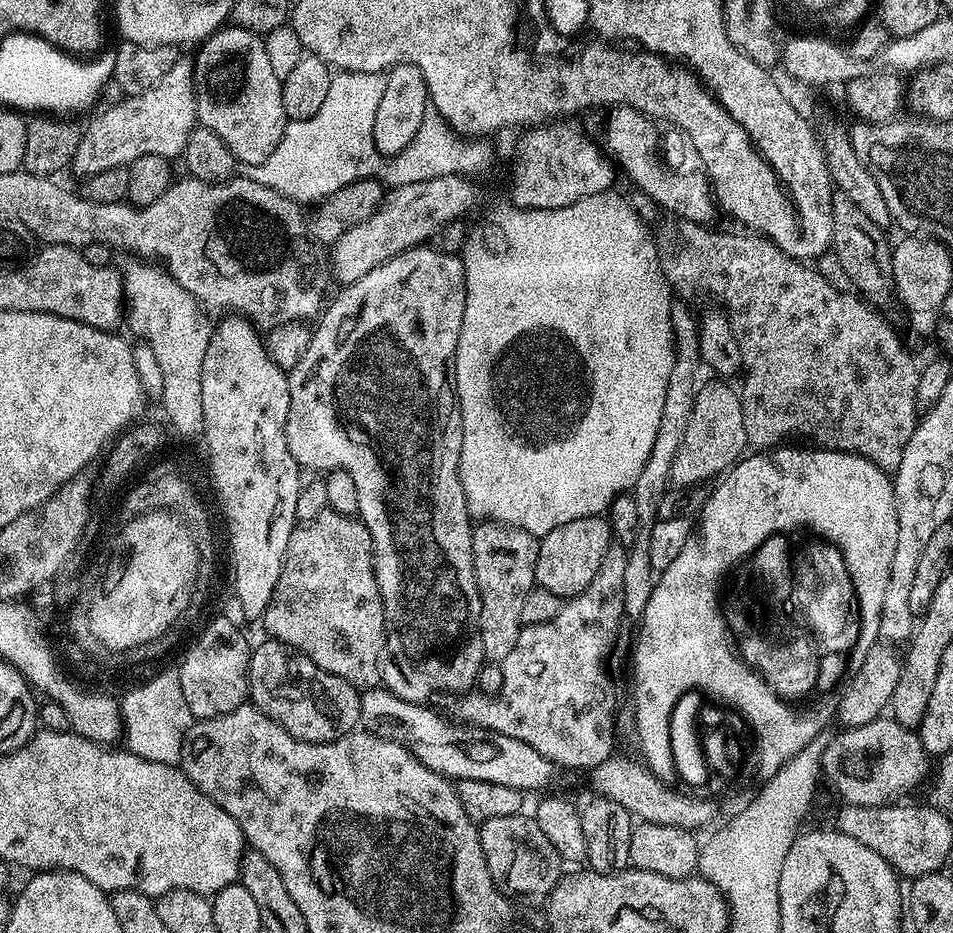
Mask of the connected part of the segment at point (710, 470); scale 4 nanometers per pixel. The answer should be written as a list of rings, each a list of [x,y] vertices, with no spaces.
[[[716,378],[712,381],[713,384],[704,384],[697,391],[693,416],[686,428],[684,443],[674,454],[670,480],[677,488],[700,486],[708,482],[704,480],[715,481],[741,459],[749,447],[742,418],[741,393],[737,389],[735,392],[730,386],[732,384],[723,379]]]

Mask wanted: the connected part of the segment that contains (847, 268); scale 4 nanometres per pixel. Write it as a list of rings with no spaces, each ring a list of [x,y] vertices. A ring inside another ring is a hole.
[[[842,194],[833,195],[831,251],[836,252],[836,260],[840,263],[841,270],[848,275],[849,282],[853,284],[851,287],[873,306],[893,303],[894,300],[893,245],[890,240],[888,244],[884,235],[886,235],[885,231],[874,226],[874,222],[870,222],[870,218],[866,218],[866,214],[862,214],[862,210],[858,210],[858,206],[854,206],[854,202],[850,202],[850,198],[846,198]]]

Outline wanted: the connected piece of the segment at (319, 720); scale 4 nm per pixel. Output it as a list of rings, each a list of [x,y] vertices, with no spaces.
[[[264,638],[252,650],[252,661],[248,667],[248,694],[251,703],[262,714],[266,714],[274,722],[278,722],[294,738],[305,740],[311,744],[325,744],[328,740],[337,740],[348,733],[357,731],[360,724],[361,693],[350,682],[322,670],[306,654],[286,646],[271,638]]]

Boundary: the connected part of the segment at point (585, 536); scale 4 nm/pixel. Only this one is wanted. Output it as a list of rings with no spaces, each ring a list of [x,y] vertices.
[[[598,515],[574,518],[574,522],[566,522],[566,526],[558,526],[558,530],[550,530],[550,534],[539,537],[538,543],[537,585],[563,598],[571,598],[582,594],[582,590],[594,582],[594,574],[598,574],[602,558],[606,558],[609,548],[613,547],[614,537],[611,523],[603,515]]]

